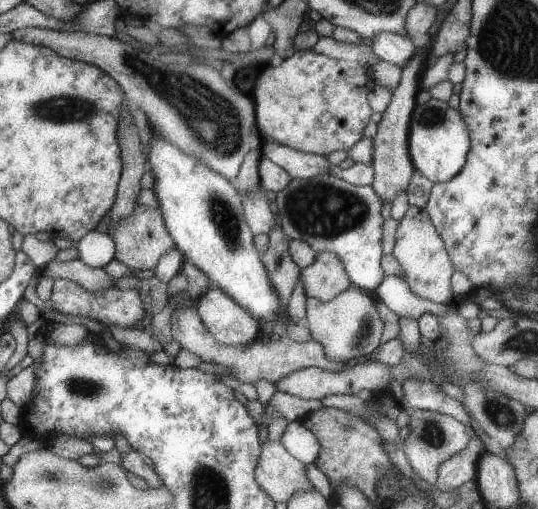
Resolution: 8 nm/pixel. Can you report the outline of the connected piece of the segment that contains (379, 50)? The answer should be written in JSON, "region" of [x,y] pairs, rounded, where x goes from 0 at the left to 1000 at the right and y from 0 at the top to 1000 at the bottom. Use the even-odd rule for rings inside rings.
{"region":[[[712,61],[691,75],[691,100],[704,118],[725,122],[745,134],[773,104],[773,98],[757,67]]]}

